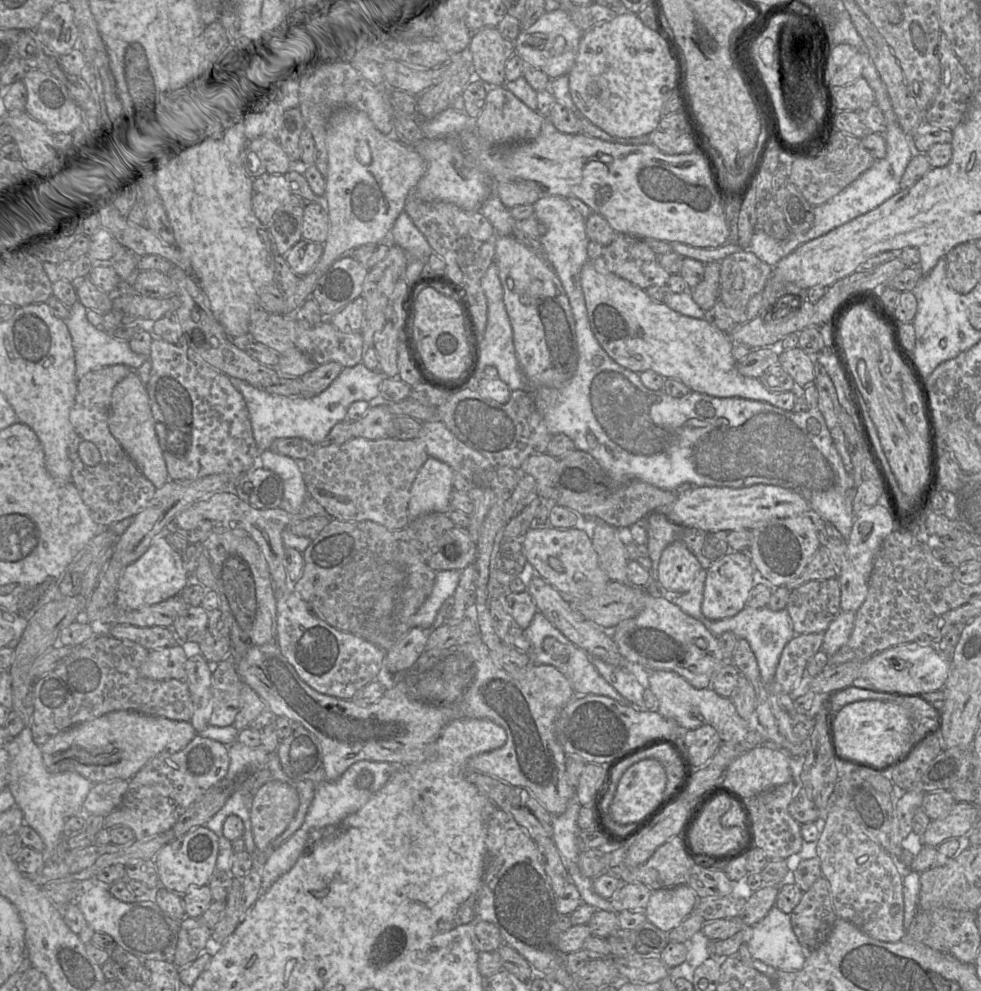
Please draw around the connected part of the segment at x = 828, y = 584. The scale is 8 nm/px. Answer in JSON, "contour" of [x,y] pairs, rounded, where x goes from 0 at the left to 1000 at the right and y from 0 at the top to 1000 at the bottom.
{"contour":[[[853,583],[827,585],[805,597],[802,617],[810,640],[840,639],[856,619]]]}

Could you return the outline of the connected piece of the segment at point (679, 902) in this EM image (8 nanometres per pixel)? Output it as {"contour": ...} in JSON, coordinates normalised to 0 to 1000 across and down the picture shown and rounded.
{"contour":[[[700,891],[666,898],[657,916],[660,928],[681,941],[709,916],[712,907]]]}

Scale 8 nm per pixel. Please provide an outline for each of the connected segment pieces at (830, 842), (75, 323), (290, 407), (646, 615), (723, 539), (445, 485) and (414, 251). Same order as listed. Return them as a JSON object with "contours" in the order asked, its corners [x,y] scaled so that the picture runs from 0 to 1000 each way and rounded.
{"contours":[[[[854,790],[851,810],[842,824],[839,838],[833,848],[833,862],[838,884],[819,901],[815,910],[805,922],[807,937],[821,960],[830,959],[838,954],[845,946],[854,926],[871,932],[888,947],[899,951],[912,952],[924,946],[920,935],[922,879],[916,871],[874,830],[864,814],[864,809],[861,810],[860,806],[854,803]]],[[[77,304],[70,312],[70,319],[64,323],[72,339],[73,350],[76,363],[76,380],[84,381],[92,374],[99,373],[108,369],[124,367],[138,373],[147,388],[153,381],[154,364],[147,358],[137,356],[130,344],[116,342],[106,335],[101,329],[93,328],[88,321],[88,313],[82,305]]],[[[366,366],[361,370],[350,370],[348,376],[327,397],[318,401],[293,401],[273,397],[243,381],[234,380],[239,392],[246,397],[251,407],[258,440],[264,455],[274,454],[283,442],[309,442],[320,449],[327,449],[336,434],[346,426],[354,423],[356,410],[362,405],[377,408],[387,402],[386,390],[391,378],[376,373]]],[[[660,598],[654,617],[647,623],[634,627],[629,631],[624,644],[633,661],[640,668],[651,670],[660,676],[689,678],[710,695],[725,693],[727,680],[738,668],[732,644],[715,627],[696,618],[682,604],[662,598]]],[[[695,532],[692,546],[700,551],[715,572],[721,575],[743,557],[741,539],[740,536],[723,537],[713,533]]],[[[437,461],[418,493],[417,526],[441,517],[457,517],[463,475],[455,467]]],[[[412,213],[405,219],[397,239],[399,245],[408,248],[420,260],[434,262],[441,255],[432,237]]]]}

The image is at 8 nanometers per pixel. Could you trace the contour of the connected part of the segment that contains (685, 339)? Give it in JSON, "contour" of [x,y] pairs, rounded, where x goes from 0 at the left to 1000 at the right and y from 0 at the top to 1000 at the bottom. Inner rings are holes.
{"contour":[[[602,263],[593,270],[592,289],[602,333],[614,352],[630,368],[650,377],[666,374],[677,381],[691,382],[705,396],[778,405],[808,414],[811,398],[808,395],[785,396],[774,381],[754,377],[746,358],[748,347],[743,337],[719,322],[695,318],[678,306],[668,305],[657,293]]]}

